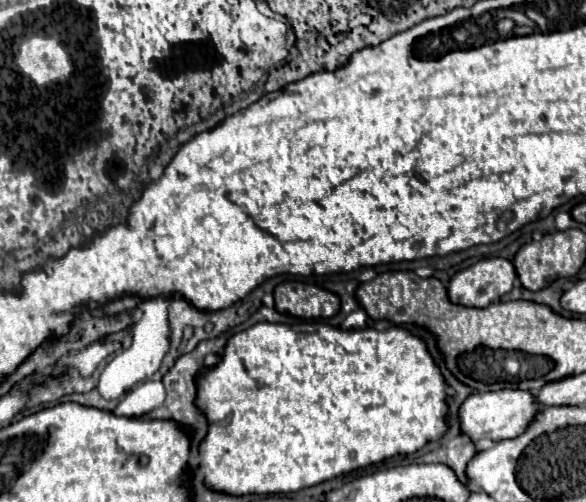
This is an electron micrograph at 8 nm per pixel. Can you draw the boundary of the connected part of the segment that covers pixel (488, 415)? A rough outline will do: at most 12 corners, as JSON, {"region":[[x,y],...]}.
{"region":[[528,390],[464,400],[460,426],[474,442],[526,432],[542,408]]}

